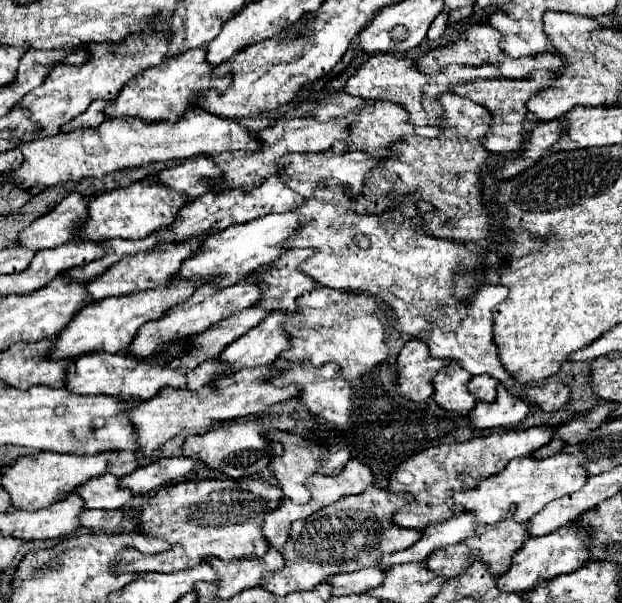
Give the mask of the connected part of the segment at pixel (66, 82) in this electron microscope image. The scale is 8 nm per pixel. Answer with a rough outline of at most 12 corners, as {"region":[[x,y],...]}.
{"region":[[157,34],[89,44],[83,66],[57,66],[17,106],[55,136],[93,100],[157,66]]}

